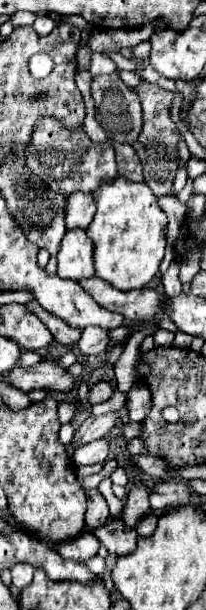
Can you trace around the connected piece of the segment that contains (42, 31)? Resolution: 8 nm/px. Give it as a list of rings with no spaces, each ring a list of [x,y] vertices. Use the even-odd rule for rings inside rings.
[[[37,16],[37,20],[33,22],[33,28],[39,36],[47,36],[55,28],[55,20],[49,16]]]

